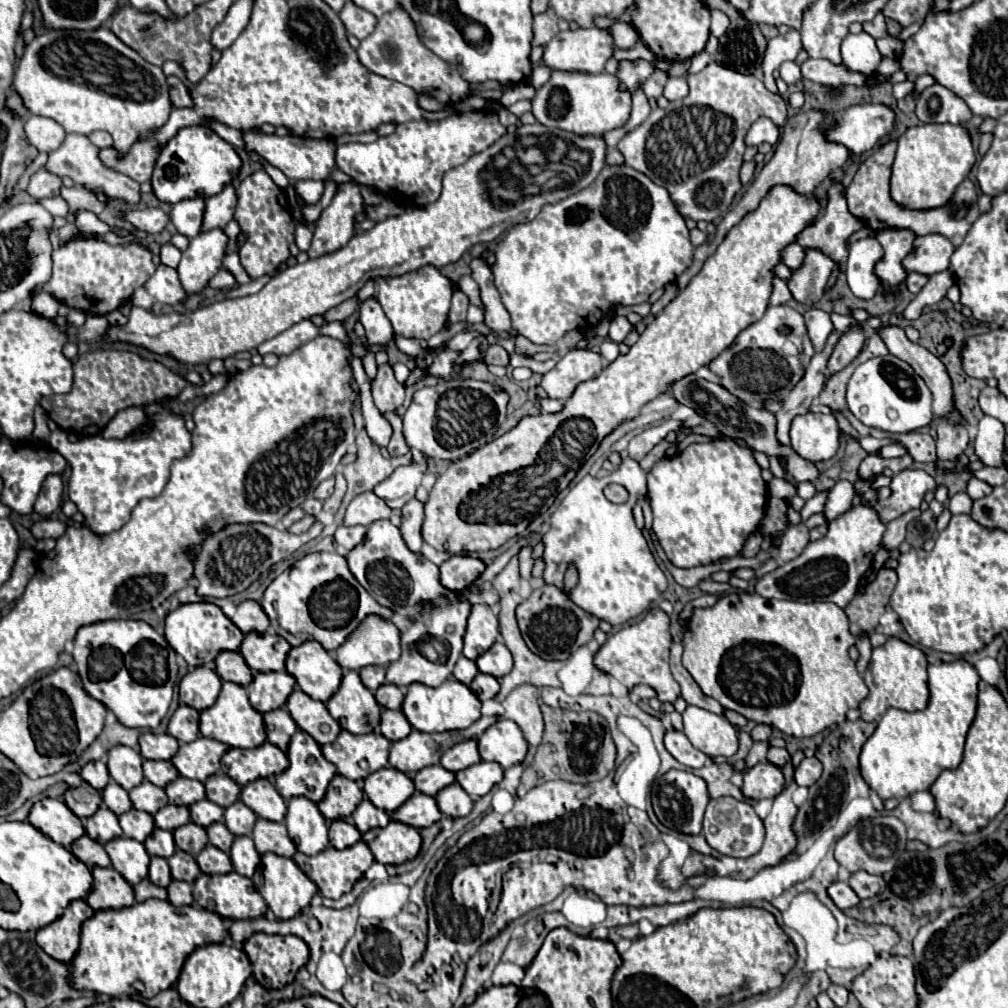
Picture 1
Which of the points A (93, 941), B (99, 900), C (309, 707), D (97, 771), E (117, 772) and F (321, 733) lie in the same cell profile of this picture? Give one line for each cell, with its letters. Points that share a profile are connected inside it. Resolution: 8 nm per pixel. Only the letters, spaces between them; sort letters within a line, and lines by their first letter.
A
B
C F
D
E

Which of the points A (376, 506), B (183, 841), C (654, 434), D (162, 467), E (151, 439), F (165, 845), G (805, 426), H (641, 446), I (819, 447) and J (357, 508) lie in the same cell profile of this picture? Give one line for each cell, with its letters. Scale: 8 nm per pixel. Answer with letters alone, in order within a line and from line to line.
A J
B
C H
D E
F
G I

